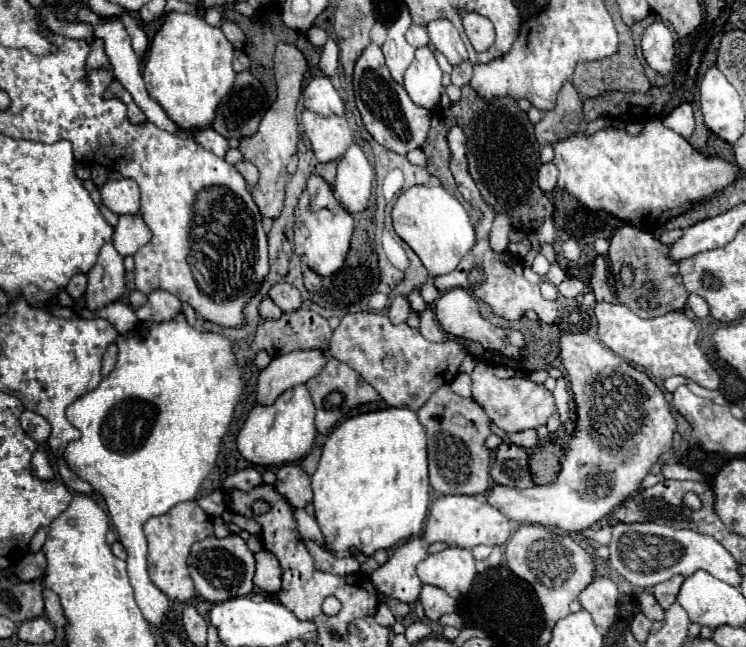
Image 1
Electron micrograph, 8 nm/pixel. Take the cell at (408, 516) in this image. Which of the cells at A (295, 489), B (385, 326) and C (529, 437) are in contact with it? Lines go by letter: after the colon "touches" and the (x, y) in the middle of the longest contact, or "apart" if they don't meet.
A: touches (311, 489)
B: touches (402, 407)
C: apart

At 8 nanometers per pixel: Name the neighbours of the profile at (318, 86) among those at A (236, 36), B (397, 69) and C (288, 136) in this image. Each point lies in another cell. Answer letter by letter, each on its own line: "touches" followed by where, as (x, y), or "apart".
A: apart
B: apart
C: touches (303, 86)

